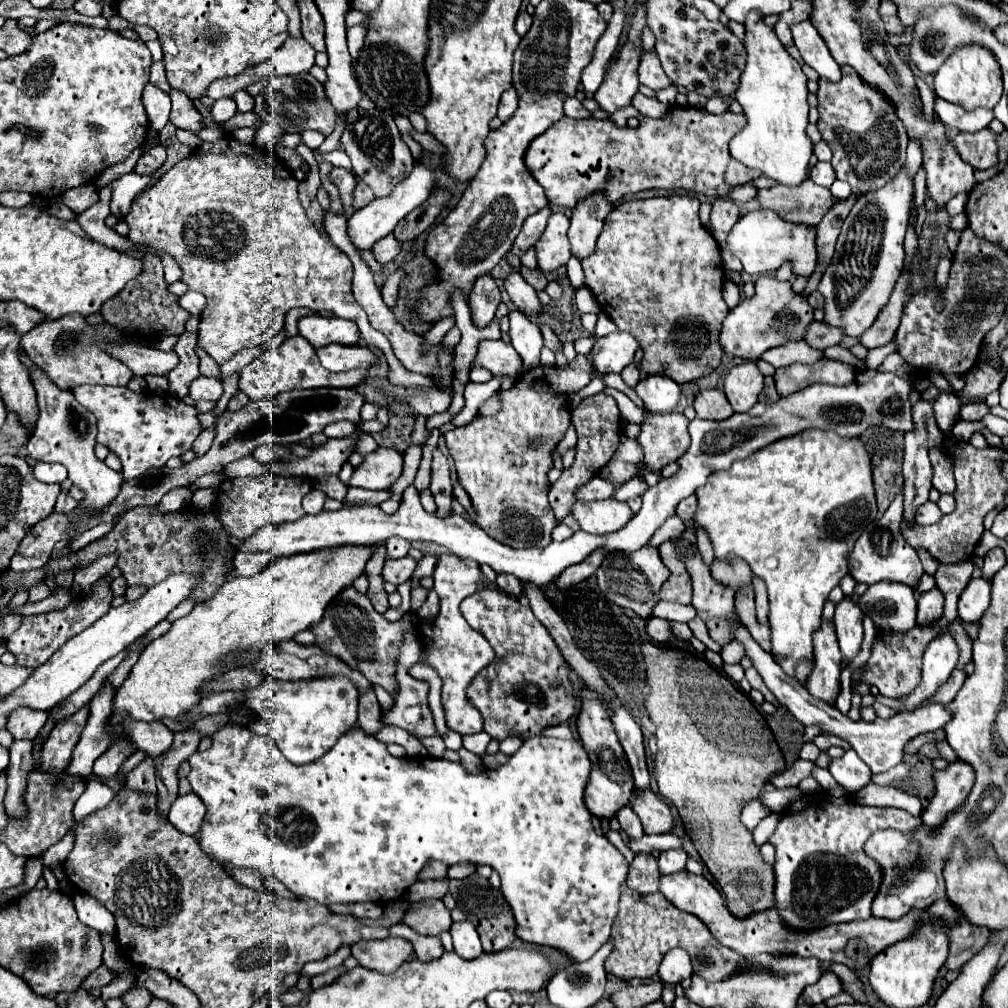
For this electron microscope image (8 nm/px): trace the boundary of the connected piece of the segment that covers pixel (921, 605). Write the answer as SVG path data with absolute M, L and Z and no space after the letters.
M938 588L924 592L918 598L918 626L930 626L936 624L942 618L944 610L944 596Z

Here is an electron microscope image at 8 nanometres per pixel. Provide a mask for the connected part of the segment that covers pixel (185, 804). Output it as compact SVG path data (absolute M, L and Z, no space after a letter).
M190 792L174 800L168 812L168 822L184 834L196 834L204 820L204 814L206 814L206 808L202 800L194 792Z

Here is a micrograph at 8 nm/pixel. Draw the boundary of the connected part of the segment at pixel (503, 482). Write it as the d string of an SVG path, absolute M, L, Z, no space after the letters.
M578 354L574 362L564 366L534 366L516 378L508 392L500 392L500 412L496 416L476 416L468 426L446 432L446 446L454 458L458 482L468 492L476 510L476 524L486 528L488 536L510 544L512 548L548 546L552 542L552 530L558 526L556 516L548 504L548 470L552 468L552 452L564 438L570 426L568 398L580 392L594 378L594 370L585 355Z

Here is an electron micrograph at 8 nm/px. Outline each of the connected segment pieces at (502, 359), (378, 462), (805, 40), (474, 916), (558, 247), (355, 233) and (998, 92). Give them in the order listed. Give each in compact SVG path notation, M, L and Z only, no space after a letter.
M482 340L478 344L476 358L472 360L472 368L474 366L486 368L494 376L516 378L518 370L522 368L522 358L510 344L502 340Z
M378 448L354 470L350 486L368 490L388 490L402 474L404 456L394 448Z
M810 20L794 24L792 26L792 36L794 36L796 48L800 50L802 60L810 68L814 68L820 78L826 78L830 82L840 80L840 66L832 58L832 54L828 52L826 42L822 40L822 36L818 34L818 30L812 26Z
M472 874L464 880L450 880L450 892L458 902L458 908L466 914L466 918L476 924L484 952L496 952L496 950L510 948L518 940L512 908L504 900L502 892L492 888L486 878L482 878L480 874Z
M558 212L552 214L548 220L548 226L542 234L542 238L536 244L536 252L538 252L538 266L544 272L552 272L560 266L566 266L566 262L570 260L572 252L570 252L570 242L568 242L568 218Z
M416 164L414 170L410 172L410 176L404 178L404 180L400 180L400 182L392 188L392 192L390 192L388 196L372 200L368 206L360 208L360 210L348 220L348 232L350 232L350 238L354 240L354 246L356 246L356 248L364 248L364 250L372 248L374 242L378 242L380 238L384 238L386 234L390 234L390 232L394 230L394 226L396 226L406 214L410 214L414 208L418 208L418 206L428 198L428 194L432 192L434 184L436 184L434 170L432 170L430 166L426 166L426 164Z
M968 44L958 46L952 50L952 54L944 60L944 64L934 74L934 90L936 96L954 102L966 110L974 108L994 108L996 102L1002 96L1002 70L996 60L996 56L980 46L980 44Z

